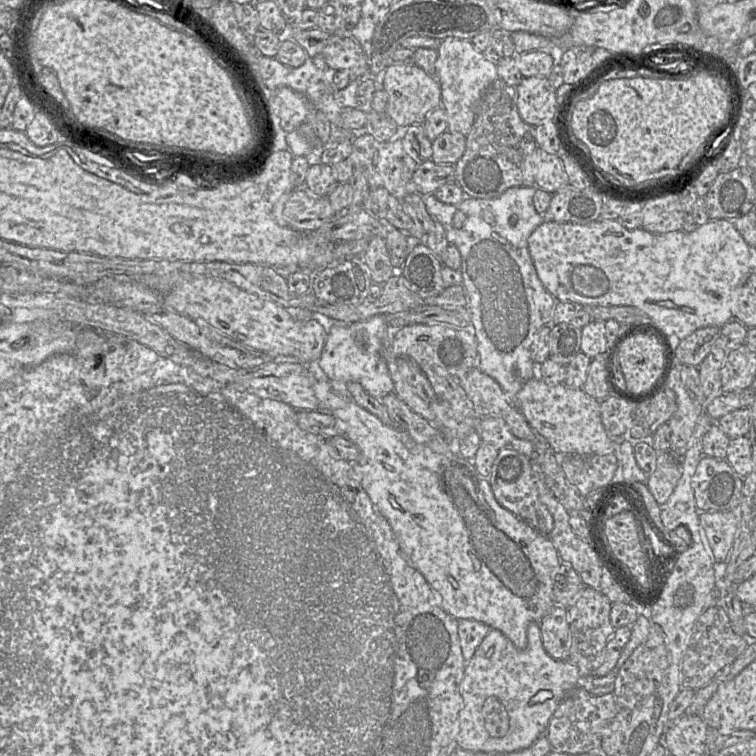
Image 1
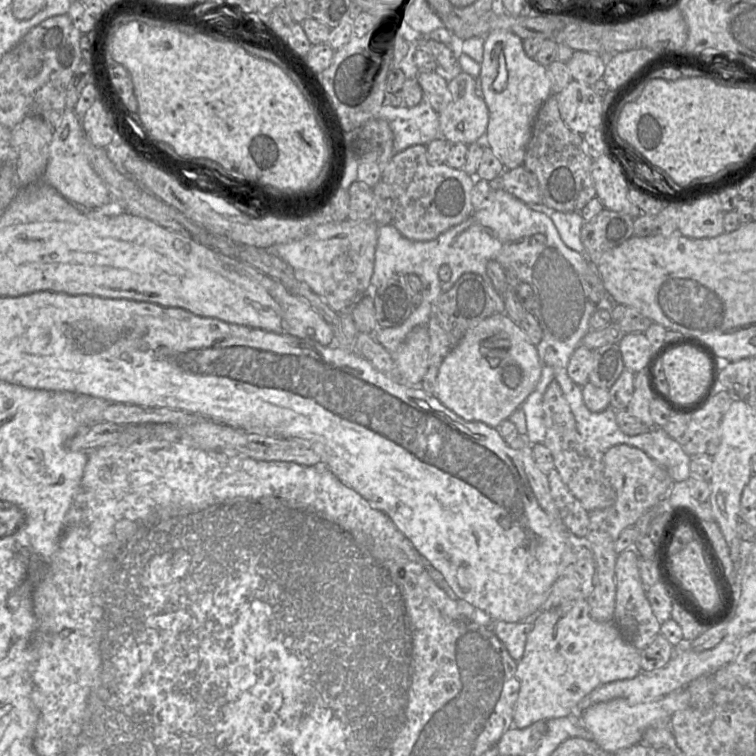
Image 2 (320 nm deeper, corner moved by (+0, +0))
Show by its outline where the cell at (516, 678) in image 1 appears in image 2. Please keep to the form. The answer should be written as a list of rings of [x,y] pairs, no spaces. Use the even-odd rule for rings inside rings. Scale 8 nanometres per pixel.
[[[586,599],[542,612],[528,634],[523,656],[517,661],[519,693],[512,728],[571,716],[579,702],[598,687],[640,674],[640,661],[640,650],[624,640],[612,621],[599,622],[591,617]]]

